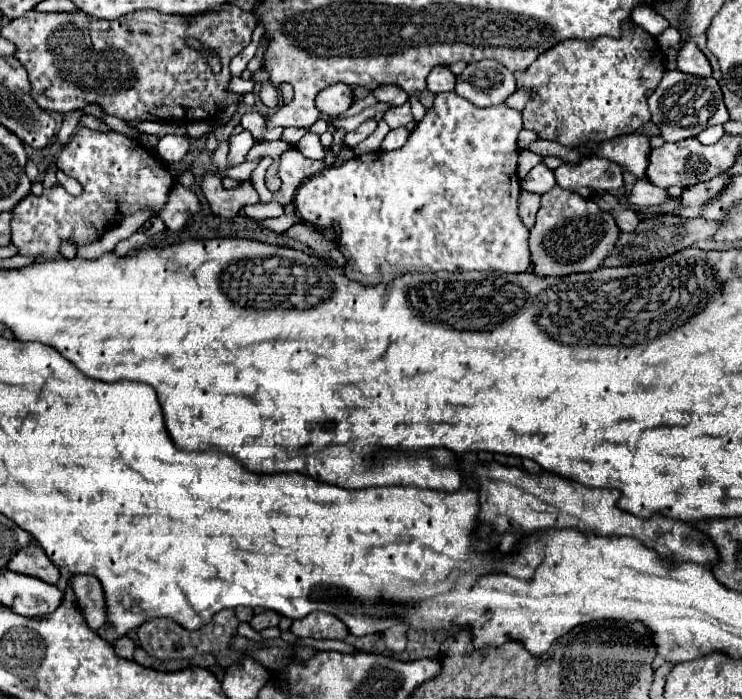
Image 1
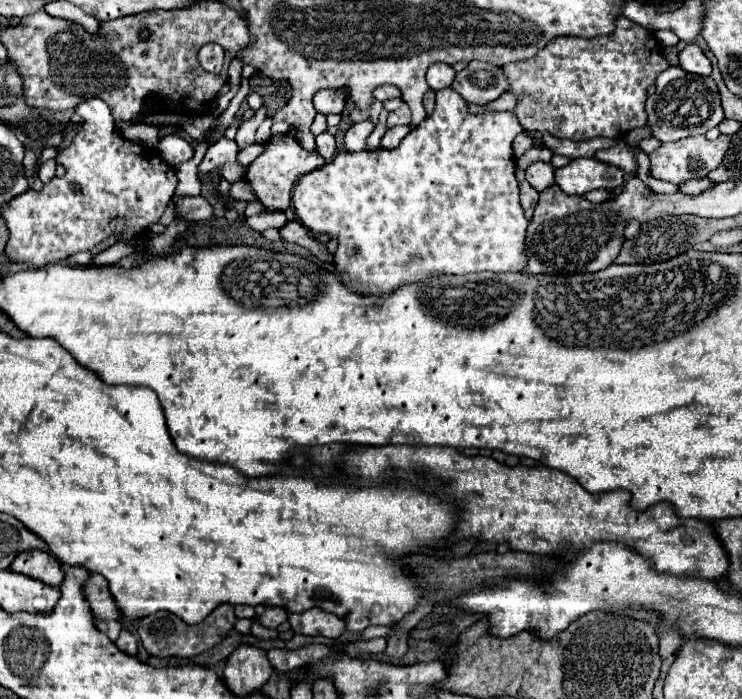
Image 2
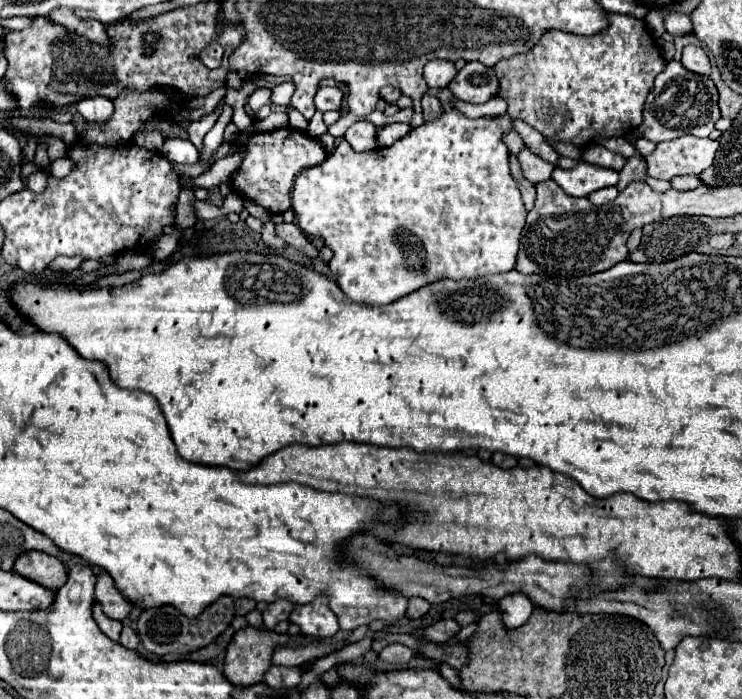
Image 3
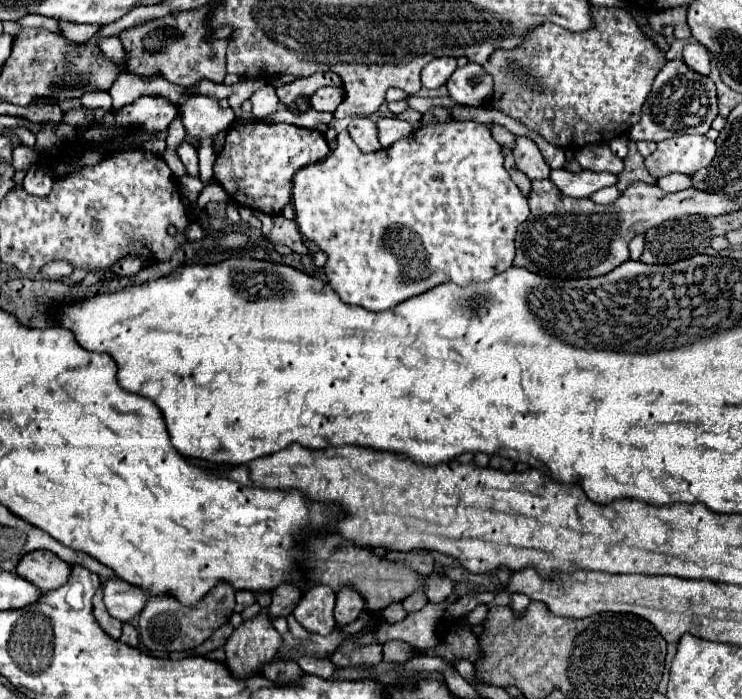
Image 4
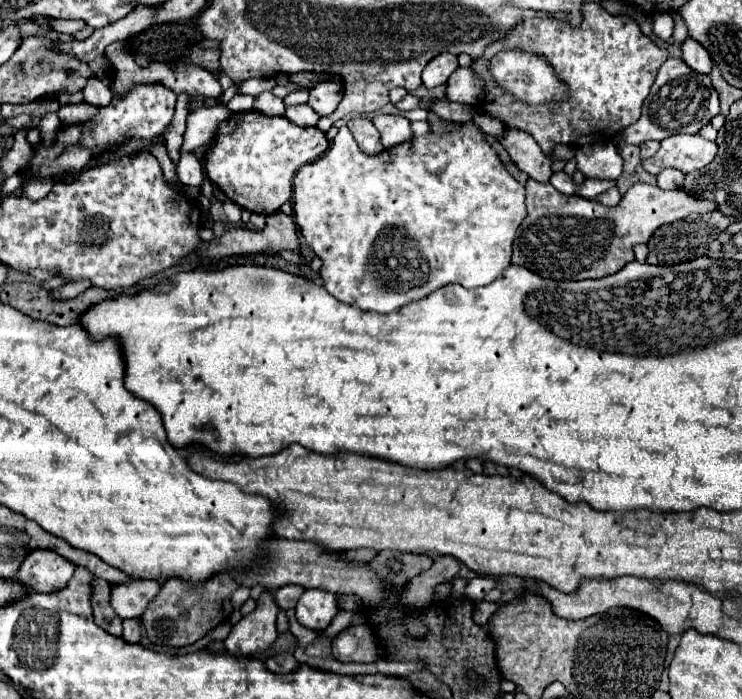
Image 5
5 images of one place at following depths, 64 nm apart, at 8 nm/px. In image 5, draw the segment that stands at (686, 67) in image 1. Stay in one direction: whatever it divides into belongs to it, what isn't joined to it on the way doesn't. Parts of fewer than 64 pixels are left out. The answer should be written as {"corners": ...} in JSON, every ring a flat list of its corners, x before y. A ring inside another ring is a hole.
{"corners":[[686,38,686,42,682,44,682,60,696,72,700,74,710,74,712,70,712,58,706,52,704,46,700,46,696,40]]}

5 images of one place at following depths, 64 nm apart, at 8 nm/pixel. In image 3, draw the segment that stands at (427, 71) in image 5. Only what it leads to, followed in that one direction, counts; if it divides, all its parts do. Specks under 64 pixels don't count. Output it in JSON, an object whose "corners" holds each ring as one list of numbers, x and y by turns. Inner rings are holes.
{"corners":[[432,60,424,66,424,80,428,88,446,88,456,76,456,66,450,60]]}

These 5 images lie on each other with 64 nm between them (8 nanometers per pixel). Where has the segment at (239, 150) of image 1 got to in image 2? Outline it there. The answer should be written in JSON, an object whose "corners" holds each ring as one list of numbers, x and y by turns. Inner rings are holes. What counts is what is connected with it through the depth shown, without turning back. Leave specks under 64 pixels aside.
{"corners":[[262,106,260,110,254,112,254,116,250,120,246,120,240,128,238,128,238,134,236,134,236,144,238,148,246,148,250,144,254,144,254,136,256,136,256,128,268,118,268,106]]}

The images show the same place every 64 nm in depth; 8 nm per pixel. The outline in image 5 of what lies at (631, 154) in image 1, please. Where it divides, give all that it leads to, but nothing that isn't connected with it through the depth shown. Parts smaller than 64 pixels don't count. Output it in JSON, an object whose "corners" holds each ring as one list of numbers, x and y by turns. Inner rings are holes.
{"corners":[[612,142,580,146,576,152,576,166,586,178,616,180,622,174,622,158]]}

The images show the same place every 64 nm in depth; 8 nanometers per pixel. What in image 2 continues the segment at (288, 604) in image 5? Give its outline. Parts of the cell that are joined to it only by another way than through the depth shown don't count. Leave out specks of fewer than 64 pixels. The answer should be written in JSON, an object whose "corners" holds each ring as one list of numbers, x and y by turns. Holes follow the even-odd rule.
{"corners":[[268,606,264,610,264,614,260,616,260,622,266,628,276,628,276,626,280,626,286,620,288,620,288,610,284,610,284,606]]}

